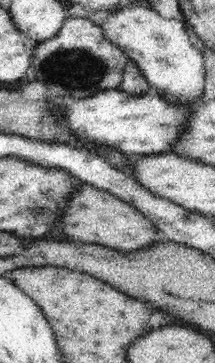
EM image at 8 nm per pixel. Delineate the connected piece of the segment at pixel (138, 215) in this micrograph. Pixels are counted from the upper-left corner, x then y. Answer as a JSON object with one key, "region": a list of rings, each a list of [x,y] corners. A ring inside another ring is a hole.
{"region":[[[88,184],[64,205],[60,229],[71,242],[99,244],[119,252],[137,252],[159,242],[158,229],[145,214],[115,195]]]}

